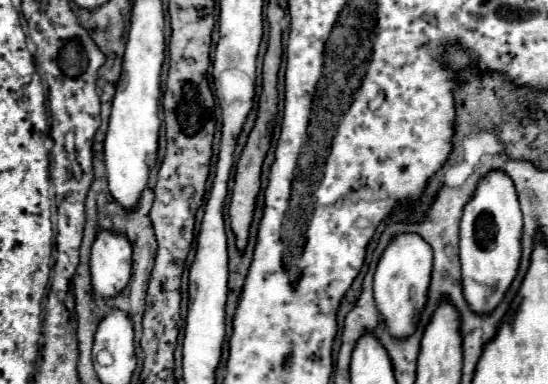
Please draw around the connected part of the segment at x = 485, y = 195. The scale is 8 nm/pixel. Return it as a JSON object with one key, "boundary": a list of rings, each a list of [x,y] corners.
{"boundary":[[[502,171],[488,173],[464,207],[460,223],[462,291],[472,313],[492,313],[514,281],[522,257],[522,213],[512,179]]]}

